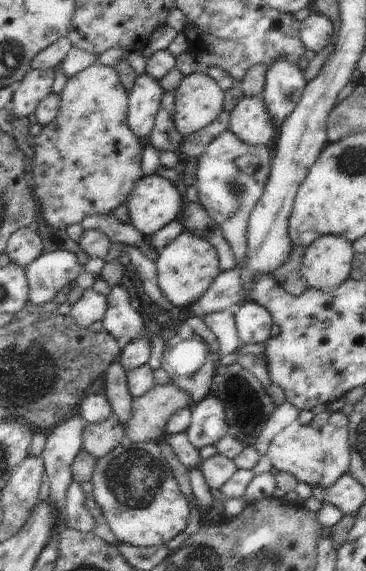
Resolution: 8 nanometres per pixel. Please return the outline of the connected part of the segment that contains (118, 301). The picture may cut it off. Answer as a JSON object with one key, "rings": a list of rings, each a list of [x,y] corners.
{"rings":[[[122,284],[114,285],[105,297],[108,306],[103,316],[103,326],[116,340],[120,337],[128,337],[130,340],[140,336],[148,337],[143,334],[144,323],[139,312],[130,307],[130,296],[126,287]]]}

